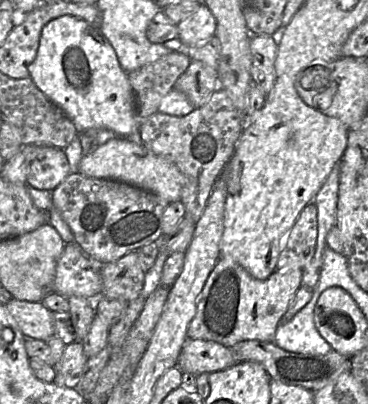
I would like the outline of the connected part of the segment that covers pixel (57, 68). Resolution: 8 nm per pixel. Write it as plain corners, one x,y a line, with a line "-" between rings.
61,16
48,22
42,29
37,55
29,66
29,76
45,96
75,124
79,132
88,129
108,129
119,136
138,131
141,120
135,111
135,96
128,73
121,67
112,45
99,28
84,19

